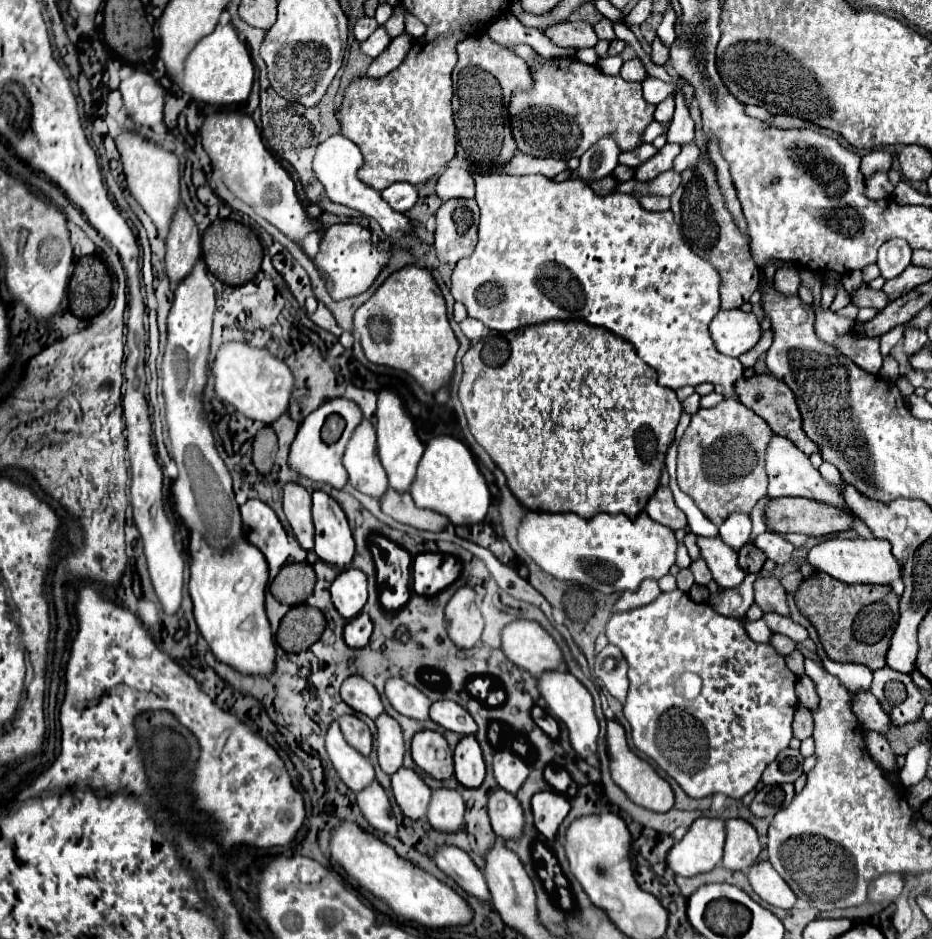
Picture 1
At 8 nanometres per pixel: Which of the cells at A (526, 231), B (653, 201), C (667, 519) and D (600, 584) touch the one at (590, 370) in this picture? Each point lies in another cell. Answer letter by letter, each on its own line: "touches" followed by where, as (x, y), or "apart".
A: touches (606, 330)
B: apart
C: touches (650, 497)
D: touches (581, 516)

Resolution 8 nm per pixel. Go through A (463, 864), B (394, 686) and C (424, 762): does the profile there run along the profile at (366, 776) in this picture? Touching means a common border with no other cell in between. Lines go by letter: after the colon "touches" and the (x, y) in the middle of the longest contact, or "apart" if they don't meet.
A: apart
B: apart
C: apart

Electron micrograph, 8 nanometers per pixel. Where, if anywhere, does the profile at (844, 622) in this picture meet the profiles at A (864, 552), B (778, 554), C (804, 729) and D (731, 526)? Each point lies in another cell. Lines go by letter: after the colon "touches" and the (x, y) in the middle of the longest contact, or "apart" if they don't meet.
A: touches (850, 583)
B: apart
C: apart
D: apart

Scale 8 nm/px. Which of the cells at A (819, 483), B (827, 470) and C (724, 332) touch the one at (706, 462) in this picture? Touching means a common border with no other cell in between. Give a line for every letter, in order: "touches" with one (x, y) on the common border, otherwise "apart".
A: touches (765, 465)
B: apart
C: apart

